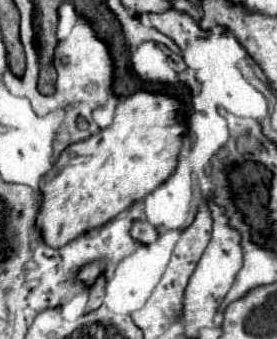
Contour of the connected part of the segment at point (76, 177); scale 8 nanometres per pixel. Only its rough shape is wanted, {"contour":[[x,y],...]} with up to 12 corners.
{"contour":[[138,91],[38,187],[48,247],[176,169],[178,99]]}

